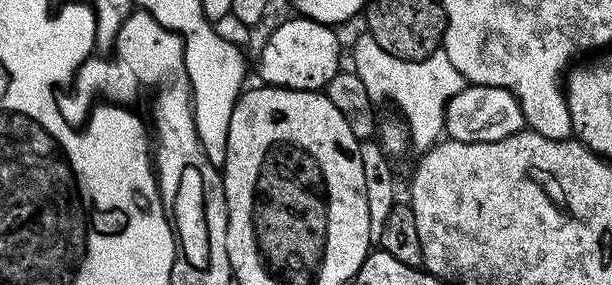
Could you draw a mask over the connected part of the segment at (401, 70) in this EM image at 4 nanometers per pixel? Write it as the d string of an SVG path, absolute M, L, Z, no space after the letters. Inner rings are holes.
M362 31L360 33L352 47L352 69L355 75L360 77L360 81L364 82L365 92L368 93L368 97L373 104L378 105L378 103L386 101L392 103L398 111L398 113L390 114L388 121L382 125L382 136L380 136L382 152L387 159L397 161L398 158L407 153L411 139L416 143L426 143L425 145L437 142L445 128L446 102L466 86L465 79L456 69L456 65L453 65L452 61L449 60L445 48L441 47L434 50L428 58L421 59L418 62L408 62L392 56L386 50L382 50L370 32Z

